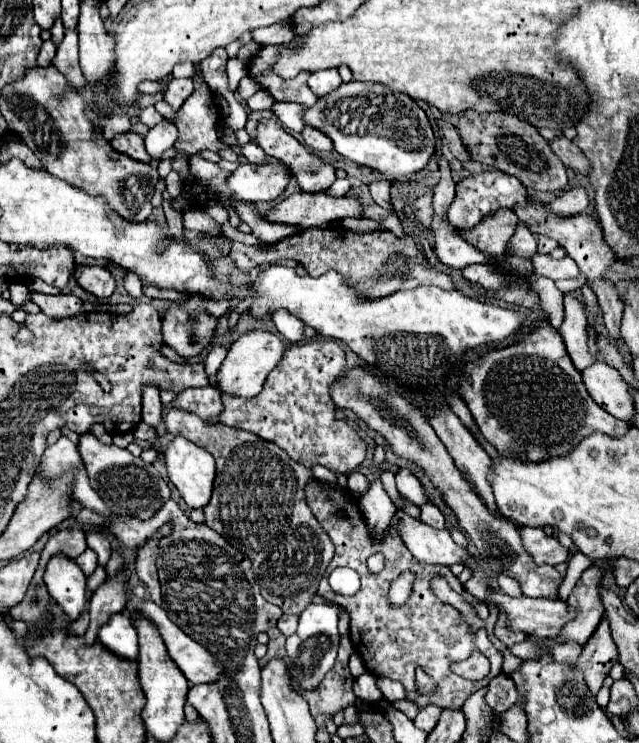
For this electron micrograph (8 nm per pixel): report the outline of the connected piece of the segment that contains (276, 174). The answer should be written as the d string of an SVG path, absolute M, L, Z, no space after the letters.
M241 163L229 177L229 191L243 203L263 203L275 201L287 187L291 171L283 163L251 165Z

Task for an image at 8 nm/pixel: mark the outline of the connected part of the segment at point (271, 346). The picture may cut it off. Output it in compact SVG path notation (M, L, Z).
M253 329L253 331L247 331L243 333L231 347L229 347L229 353L225 357L225 361L221 363L219 371L217 371L217 381L219 381L219 387L223 391L227 391L229 395L237 395L237 397L255 397L269 371L275 369L275 365L281 361L283 353L287 351L285 343L271 331L261 331L261 329Z

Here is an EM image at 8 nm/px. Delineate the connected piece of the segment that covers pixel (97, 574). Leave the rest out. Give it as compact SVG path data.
M98 567L95 569L93 574L87 578L87 588L94 592L107 578L105 567Z

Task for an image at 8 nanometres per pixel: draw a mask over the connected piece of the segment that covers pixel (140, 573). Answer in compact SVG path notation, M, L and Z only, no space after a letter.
M151 539L147 545L143 545L143 547L137 551L135 575L137 575L137 577L139 577L139 581L147 587L149 597L151 597L157 605L161 605L163 602L163 596L161 589L159 589L157 567L155 567L155 557L157 557L155 545L157 545L157 541L155 541L155 539Z

